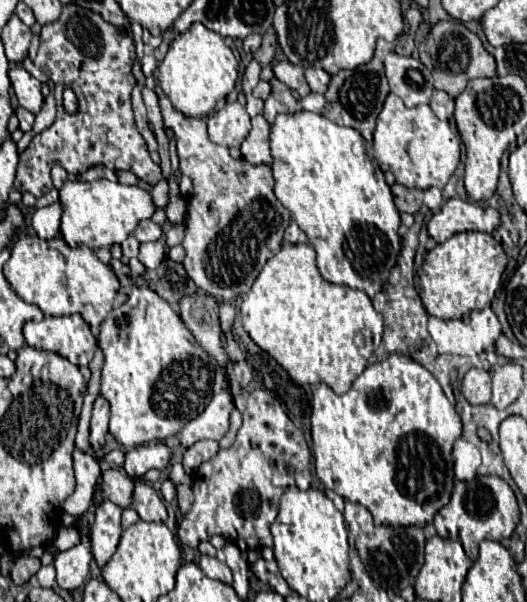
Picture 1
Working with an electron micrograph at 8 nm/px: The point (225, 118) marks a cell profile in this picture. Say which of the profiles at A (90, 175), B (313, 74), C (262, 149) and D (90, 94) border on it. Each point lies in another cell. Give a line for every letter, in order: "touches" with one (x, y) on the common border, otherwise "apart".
A: apart
B: apart
C: touches (247, 134)
D: apart

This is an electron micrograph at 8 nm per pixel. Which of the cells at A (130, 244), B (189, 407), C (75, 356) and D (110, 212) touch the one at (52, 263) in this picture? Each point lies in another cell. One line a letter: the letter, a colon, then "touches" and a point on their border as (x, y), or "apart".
A: apart
B: touches (104, 319)
C: touches (80, 316)
D: touches (77, 244)

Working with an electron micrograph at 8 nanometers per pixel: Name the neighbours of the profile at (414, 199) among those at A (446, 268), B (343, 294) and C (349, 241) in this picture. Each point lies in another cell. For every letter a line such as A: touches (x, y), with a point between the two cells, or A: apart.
A: apart
B: apart
C: touches (393, 199)

